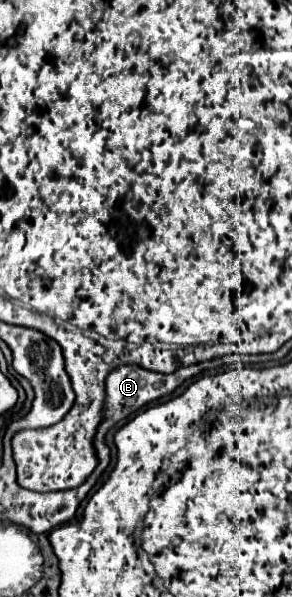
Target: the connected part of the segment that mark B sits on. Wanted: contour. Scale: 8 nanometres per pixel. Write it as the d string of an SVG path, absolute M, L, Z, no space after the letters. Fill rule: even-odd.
M233 354L216 358L209 361L203 361L203 363L195 363L195 365L187 365L187 367L181 367L177 369L175 373L169 373L169 375L163 375L163 373L153 373L153 371L147 371L147 369L141 369L139 365L121 365L117 369L113 369L107 379L105 379L105 417L103 417L103 423L99 423L99 431L95 433L95 453L99 453L99 465L103 465L103 471L105 467L109 465L109 447L105 445L105 433L119 421L119 419L125 419L127 415L131 415L133 411L141 409L143 405L163 397L163 395L169 395L173 393L183 381L187 381L189 377L193 375L199 375L207 369L215 369L215 367L221 367L225 364L231 364L233 362L241 362L241 355Z

